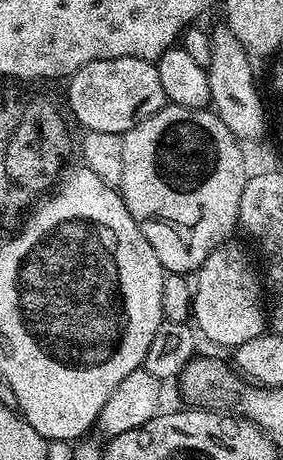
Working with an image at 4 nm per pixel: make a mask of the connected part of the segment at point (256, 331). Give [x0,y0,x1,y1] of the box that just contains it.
[191,244,266,348]

